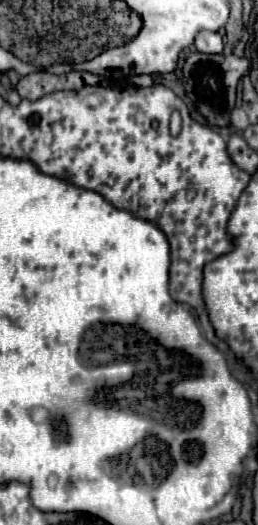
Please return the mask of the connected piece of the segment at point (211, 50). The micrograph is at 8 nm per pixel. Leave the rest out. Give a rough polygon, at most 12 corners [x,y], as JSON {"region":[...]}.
{"region":[[199,32],[195,48],[203,54],[221,54],[217,32]]}

